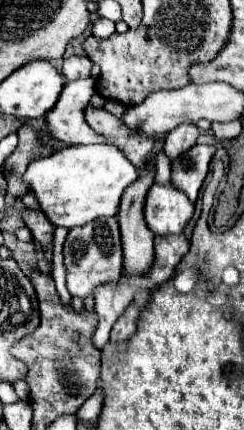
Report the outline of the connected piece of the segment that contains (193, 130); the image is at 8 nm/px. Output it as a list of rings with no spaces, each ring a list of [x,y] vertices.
[[[182,123],[180,127],[172,129],[164,139],[164,151],[170,159],[176,159],[180,153],[188,151],[192,145],[196,145],[198,139],[198,127],[194,123]]]

